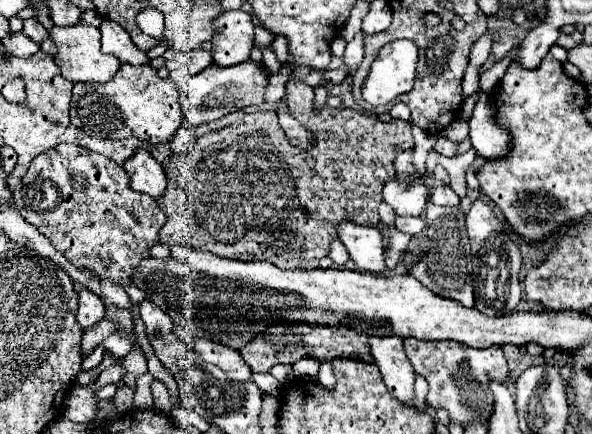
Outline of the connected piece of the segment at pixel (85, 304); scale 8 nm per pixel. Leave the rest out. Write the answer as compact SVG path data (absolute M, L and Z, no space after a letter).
M82 290L78 294L78 312L76 312L76 322L88 330L92 328L94 324L98 324L104 316L106 316L106 308L104 308L104 302L94 294L94 292L88 292L88 290Z

